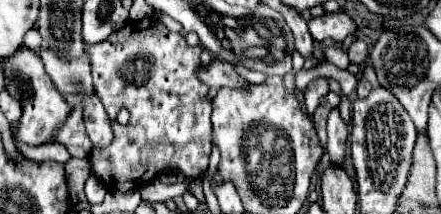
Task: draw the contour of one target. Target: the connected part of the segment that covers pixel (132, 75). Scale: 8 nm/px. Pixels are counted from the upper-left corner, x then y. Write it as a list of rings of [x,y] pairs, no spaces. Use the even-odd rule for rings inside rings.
[[[146,18],[146,44],[136,36],[134,24],[120,28],[104,42],[86,44],[94,92],[102,100],[114,130],[110,146],[94,148],[90,154],[94,176],[108,190],[128,192],[142,188],[138,184],[152,182],[166,170],[182,172],[184,176],[200,176],[206,172],[212,150],[212,108],[206,100],[206,86],[194,76],[200,52],[202,46],[190,48],[182,34],[168,32],[154,18]],[[122,106],[130,110],[128,126],[116,122]]]

